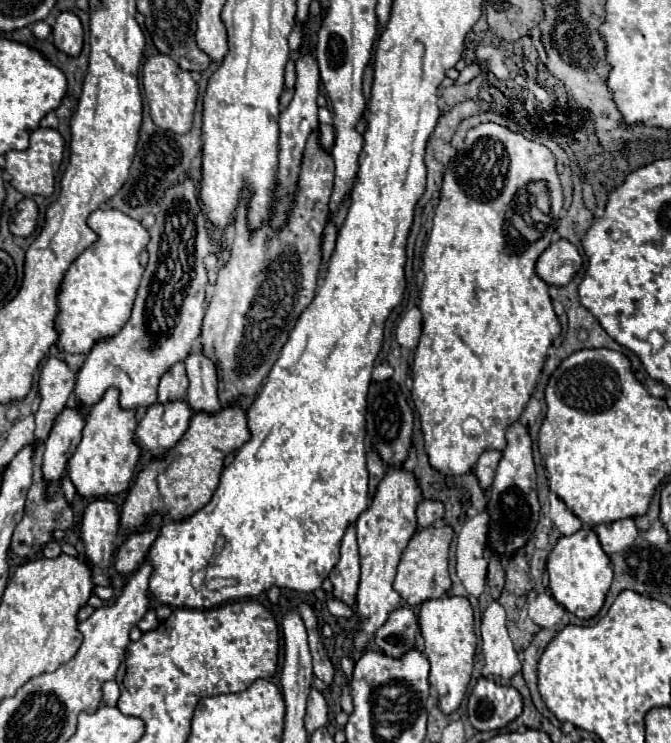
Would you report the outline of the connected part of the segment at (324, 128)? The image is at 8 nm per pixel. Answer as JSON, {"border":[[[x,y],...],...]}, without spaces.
{"border":[[[319,125],[319,129],[317,129],[317,133],[319,133],[319,143],[321,143],[321,147],[325,149],[325,151],[331,151],[331,147],[333,147],[333,141],[335,141],[335,129],[331,127],[331,125]]]}

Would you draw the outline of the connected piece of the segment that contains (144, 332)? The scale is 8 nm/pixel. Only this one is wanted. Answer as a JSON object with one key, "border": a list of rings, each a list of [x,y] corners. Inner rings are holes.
{"border":[[[189,177],[181,179],[175,187],[169,187],[165,191],[165,197],[159,199],[159,211],[155,215],[155,225],[149,231],[151,231],[151,243],[147,247],[149,263],[145,267],[145,273],[143,273],[143,279],[141,279],[141,285],[137,291],[133,313],[117,335],[113,335],[107,341],[99,341],[93,347],[93,351],[87,355],[87,359],[79,371],[79,379],[75,385],[75,403],[81,409],[99,403],[109,387],[119,389],[119,403],[123,409],[137,411],[141,407],[153,405],[157,401],[157,387],[159,387],[161,375],[167,373],[175,363],[185,361],[185,357],[191,351],[193,341],[201,333],[201,321],[205,315],[205,309],[203,309],[205,287],[207,287],[207,271],[205,271],[203,259],[205,259],[205,255],[219,253],[221,249],[211,239],[207,219],[199,205],[197,187]]]}

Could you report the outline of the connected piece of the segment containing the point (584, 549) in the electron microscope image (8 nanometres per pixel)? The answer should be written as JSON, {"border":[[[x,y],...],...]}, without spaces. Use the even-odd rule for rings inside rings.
{"border":[[[579,529],[569,537],[561,537],[547,557],[547,575],[549,591],[555,601],[579,619],[591,619],[599,613],[613,581],[609,557],[601,549],[593,529]]]}

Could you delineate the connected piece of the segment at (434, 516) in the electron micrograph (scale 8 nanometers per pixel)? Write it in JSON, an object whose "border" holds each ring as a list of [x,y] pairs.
{"border":[[[421,501],[417,505],[417,531],[431,527],[443,519],[443,503],[439,501]]]}

